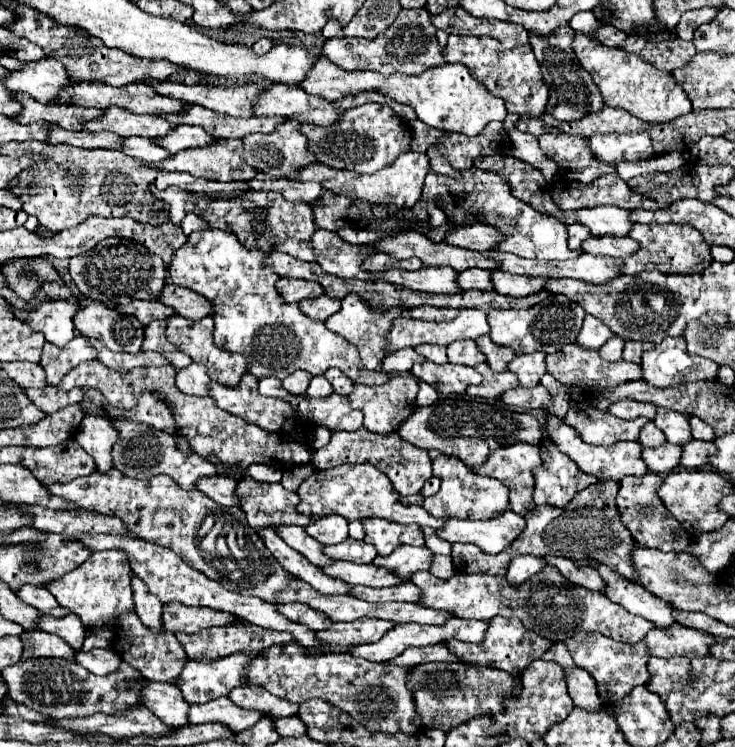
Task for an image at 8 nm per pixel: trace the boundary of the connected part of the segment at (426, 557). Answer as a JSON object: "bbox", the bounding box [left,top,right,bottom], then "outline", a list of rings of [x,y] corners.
{"bbox":[373,546,431,582],"outline":[[[399,546],[389,556],[377,556],[373,560],[375,566],[387,568],[391,574],[399,576],[403,582],[409,580],[419,570],[429,570],[431,566],[431,550],[421,546]]]}

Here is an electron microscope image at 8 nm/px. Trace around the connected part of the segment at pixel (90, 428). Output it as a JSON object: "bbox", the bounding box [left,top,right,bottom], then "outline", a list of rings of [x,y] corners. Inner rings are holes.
{"bbox":[77,414,118,473],"outline":[[[89,414],[81,421],[77,432],[77,442],[87,448],[87,452],[95,458],[97,470],[102,473],[113,468],[111,450],[118,438],[111,421]]]}

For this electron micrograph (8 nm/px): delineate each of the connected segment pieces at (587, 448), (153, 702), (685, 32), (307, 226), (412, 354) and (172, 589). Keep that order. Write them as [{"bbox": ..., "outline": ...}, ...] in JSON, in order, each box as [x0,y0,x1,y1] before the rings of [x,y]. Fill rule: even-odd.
[{"bbox":[547,416,649,482],"outline":[[[547,416],[547,434],[549,434],[551,440],[555,440],[555,444],[559,446],[559,450],[565,452],[583,472],[593,474],[599,480],[611,478],[611,480],[619,482],[623,476],[629,476],[629,474],[631,476],[643,476],[649,470],[647,464],[643,464],[639,442],[619,442],[619,444],[613,444],[609,448],[593,446],[593,444],[583,442],[581,436],[571,426],[567,426],[563,420],[559,420],[555,416]]]},{"bbox":[141,682,189,726],"outline":[[[147,682],[147,686],[141,692],[141,702],[169,726],[187,724],[189,704],[183,700],[183,696],[175,684]]]},{"bbox":[675,8,717,40],"outline":[[[697,8],[697,10],[687,10],[683,12],[677,28],[675,28],[675,34],[683,40],[691,40],[693,38],[693,32],[699,24],[703,22],[709,22],[713,20],[717,14],[717,8]]]},{"bbox":[153,186,317,262],"outline":[[[169,186],[163,192],[153,190],[153,196],[169,204],[169,222],[173,224],[181,224],[185,214],[195,212],[211,228],[233,232],[245,248],[251,248],[251,250],[259,248],[265,254],[269,254],[271,250],[281,250],[299,260],[307,260],[307,262],[315,260],[311,242],[309,242],[313,232],[317,230],[317,226],[313,224],[311,206],[303,202],[287,202],[283,200],[283,196],[279,196],[279,192],[251,192],[249,190],[237,198],[229,198],[229,200],[215,198],[213,200],[203,194],[195,194],[195,192]]]},{"bbox":[383,348,423,372],"outline":[[[401,348],[385,356],[383,370],[385,372],[409,372],[415,362],[423,362],[423,356],[419,356],[413,348]]]},{"bbox":[75,536,317,646],"outline":[[[79,536],[75,538],[79,540],[81,544],[87,544],[87,550],[89,552],[99,552],[99,550],[121,550],[129,556],[129,564],[133,568],[133,572],[149,586],[149,590],[165,604],[165,602],[171,602],[171,600],[179,600],[181,604],[187,604],[187,606],[209,606],[209,608],[215,608],[215,610],[221,610],[221,612],[229,612],[229,614],[235,614],[243,620],[247,620],[249,624],[255,624],[255,626],[261,626],[261,628],[267,628],[267,630],[279,630],[279,632],[289,632],[295,636],[297,644],[301,646],[317,646],[317,640],[315,640],[315,632],[309,630],[307,626],[303,624],[295,624],[291,620],[287,620],[285,616],[281,616],[277,612],[277,606],[275,604],[269,604],[265,600],[259,600],[259,598],[251,598],[251,596],[243,596],[243,594],[237,594],[237,592],[229,592],[225,590],[223,586],[219,586],[215,580],[209,580],[207,576],[203,576],[201,572],[195,572],[195,568],[191,568],[189,564],[185,564],[175,552],[171,552],[169,548],[163,548],[161,544],[155,544],[155,542],[147,542],[143,538],[137,538],[137,536]]]}]

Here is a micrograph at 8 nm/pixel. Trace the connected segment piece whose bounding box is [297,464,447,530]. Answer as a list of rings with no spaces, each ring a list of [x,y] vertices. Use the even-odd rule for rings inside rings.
[[[343,464],[329,470],[315,470],[313,476],[309,476],[299,486],[299,512],[311,514],[311,516],[329,516],[339,514],[347,520],[361,520],[361,518],[385,518],[399,524],[419,524],[429,528],[443,528],[447,518],[435,518],[431,516],[423,506],[403,506],[399,504],[399,494],[395,488],[391,488],[391,480],[383,476],[373,464]]]

